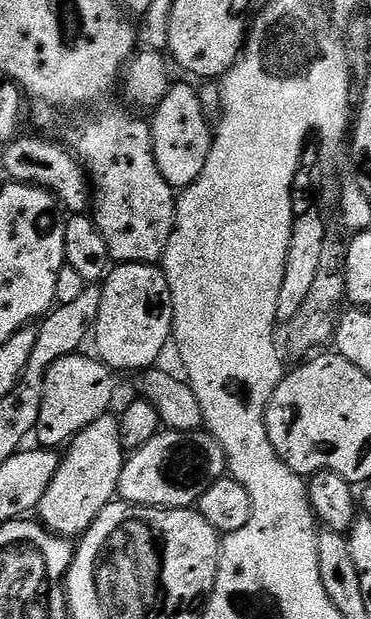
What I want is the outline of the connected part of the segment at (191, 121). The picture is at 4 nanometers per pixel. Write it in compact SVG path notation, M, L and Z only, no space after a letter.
M177 83L170 84L163 99L152 110L151 128L155 163L159 167L163 179L167 179L167 183L175 191L187 188L191 183L195 183L195 179L199 179L199 175L203 175L203 167L207 163L207 155L211 151L215 136L214 130L211 128L211 121L209 125L207 118L209 117L201 102L200 92L196 88L193 90L189 85L177 85Z

